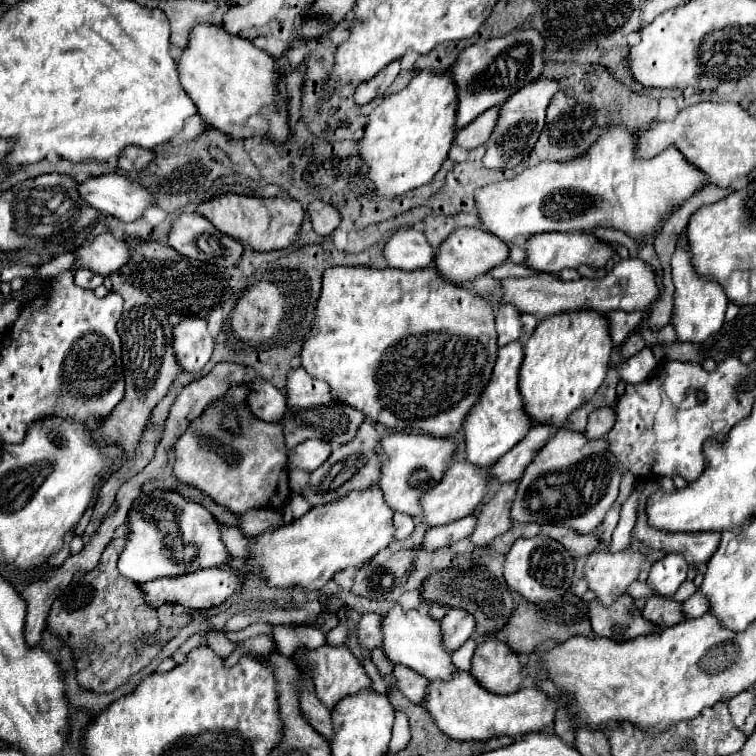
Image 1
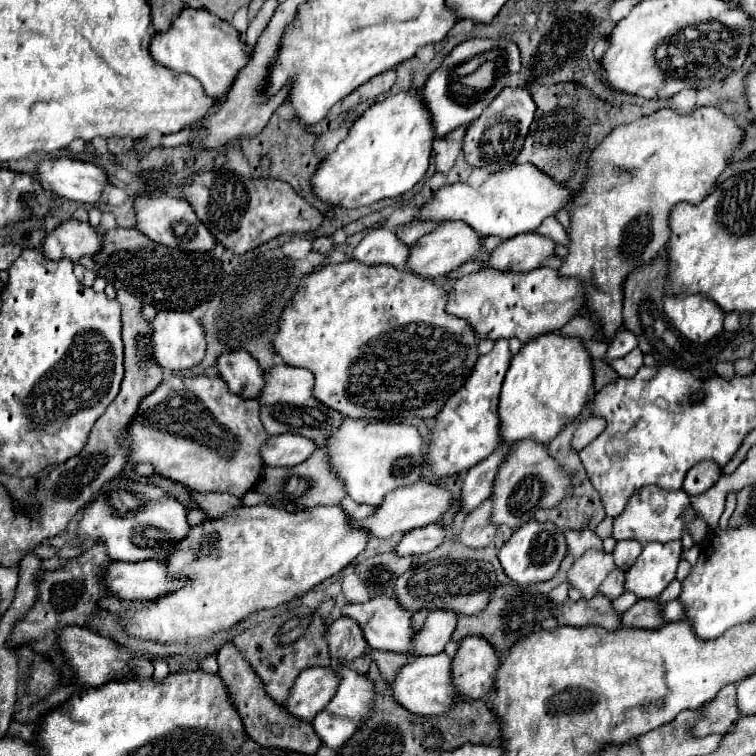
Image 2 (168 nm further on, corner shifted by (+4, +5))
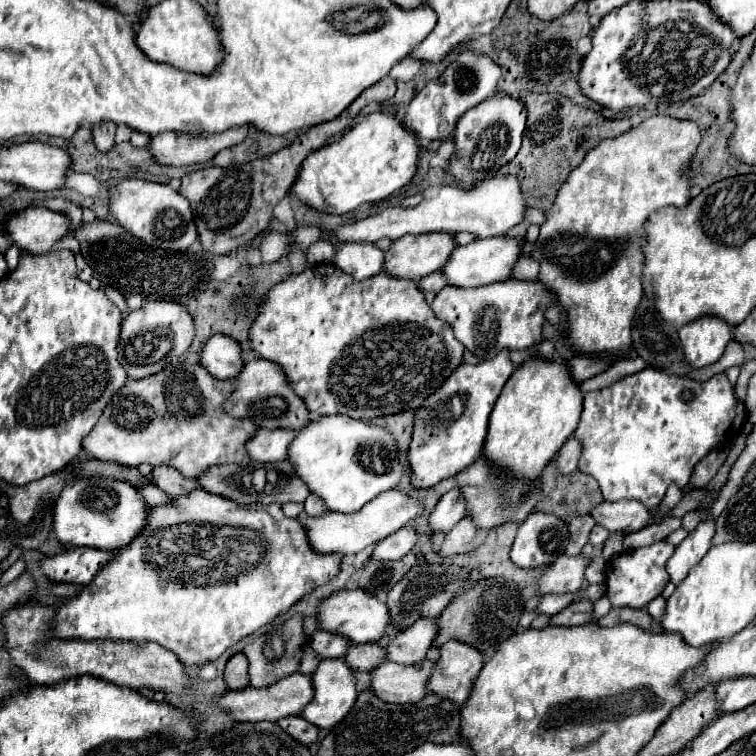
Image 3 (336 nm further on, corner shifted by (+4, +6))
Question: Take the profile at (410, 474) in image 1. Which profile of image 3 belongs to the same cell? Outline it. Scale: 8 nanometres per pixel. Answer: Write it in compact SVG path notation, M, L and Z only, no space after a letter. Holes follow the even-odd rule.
M347 415L315 417L291 443L289 461L311 493L319 495L331 511L339 513L359 511L379 493L395 489L409 469L409 461L399 459L395 437L387 429ZM377 467L381 467L381 473L375 473ZM385 467L387 471L383 471Z

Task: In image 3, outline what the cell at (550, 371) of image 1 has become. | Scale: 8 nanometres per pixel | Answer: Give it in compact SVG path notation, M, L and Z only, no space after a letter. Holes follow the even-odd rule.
M533 357L513 371L505 383L491 419L483 453L515 477L537 479L559 447L575 433L583 409L583 391L569 379L565 361Z

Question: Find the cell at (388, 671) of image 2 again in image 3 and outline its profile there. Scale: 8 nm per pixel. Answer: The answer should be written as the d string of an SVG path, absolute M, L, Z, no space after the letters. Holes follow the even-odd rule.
M377 643L369 645L351 645L345 661L351 669L361 669L361 671L373 671L385 661L385 649L379 647Z

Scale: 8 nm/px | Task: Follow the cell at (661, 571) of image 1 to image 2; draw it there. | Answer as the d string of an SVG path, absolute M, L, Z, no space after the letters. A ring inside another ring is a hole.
M673 540L673 542L651 542L643 548L643 552L639 554L639 558L635 560L635 564L625 570L625 592L633 592L637 598L649 598L649 600L657 600L659 594L667 588L667 584L671 580L675 580L675 572L677 572L677 564L681 560L681 542Z

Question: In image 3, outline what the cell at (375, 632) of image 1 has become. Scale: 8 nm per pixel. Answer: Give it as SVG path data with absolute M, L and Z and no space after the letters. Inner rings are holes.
M319 629L311 637L311 647L323 657L323 659L339 659L345 657L347 649L351 647L351 641L339 633L331 633L325 629Z

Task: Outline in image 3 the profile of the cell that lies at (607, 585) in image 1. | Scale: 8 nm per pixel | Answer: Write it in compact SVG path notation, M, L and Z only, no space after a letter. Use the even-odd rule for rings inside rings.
M583 553L577 557L561 555L555 563L551 563L543 577L537 583L537 593L571 593L579 591L581 583L585 581L585 569L589 567L591 557L585 557Z

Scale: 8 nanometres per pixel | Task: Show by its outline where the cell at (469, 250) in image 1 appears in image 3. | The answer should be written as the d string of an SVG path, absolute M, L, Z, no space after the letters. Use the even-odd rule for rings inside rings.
M427 233L405 235L393 241L385 255L385 269L393 277L403 277L419 283L425 275L431 275L445 267L457 241L451 233Z

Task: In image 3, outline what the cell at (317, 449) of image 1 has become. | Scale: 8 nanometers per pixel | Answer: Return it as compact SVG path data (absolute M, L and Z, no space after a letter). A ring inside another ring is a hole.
M257 429L257 433L247 441L247 453L259 463L279 463L289 457L289 443L293 441L293 431L289 429Z

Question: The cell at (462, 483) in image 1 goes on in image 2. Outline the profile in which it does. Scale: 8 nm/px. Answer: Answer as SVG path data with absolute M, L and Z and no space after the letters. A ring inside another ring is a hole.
M423 480L411 484L411 486L405 486L405 488L397 488L393 492L389 492L381 506L375 508L375 514L363 518L363 520L353 520L351 526L355 530L363 530L367 532L369 536L375 536L375 538L391 538L393 534L403 534L403 532L409 532L413 528L421 528L421 526L427 526L427 524L433 524L437 522L447 510L451 508L451 502L449 502L449 490L441 484L427 484Z

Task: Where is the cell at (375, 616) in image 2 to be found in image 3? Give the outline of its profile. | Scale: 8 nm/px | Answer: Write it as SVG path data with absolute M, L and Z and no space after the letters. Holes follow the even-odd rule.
M349 589L335 591L317 609L319 627L325 629L325 631L341 633L347 639L353 639L353 643L377 643L385 635L385 629L391 623L391 615L389 615L389 607L385 605L387 593L379 593L379 595L374 596L371 597L363 589L355 589L355 591L349 591Z

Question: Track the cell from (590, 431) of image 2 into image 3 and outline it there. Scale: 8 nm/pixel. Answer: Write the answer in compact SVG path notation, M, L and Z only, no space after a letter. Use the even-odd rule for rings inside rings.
M569 439L557 453L557 465L559 465L559 471L563 475L569 475L577 469L577 463L579 463L579 457L581 457L581 441L577 439Z

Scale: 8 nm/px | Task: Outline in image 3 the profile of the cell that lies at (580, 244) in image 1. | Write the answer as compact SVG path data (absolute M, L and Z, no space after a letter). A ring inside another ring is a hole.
M493 237L493 239L477 239L469 245L457 247L451 255L451 259L447 261L447 265L443 267L443 273L447 277L449 285L457 285L457 287L481 287L481 285L489 285L489 283L501 283L511 279L513 269L523 253L523 245L525 239L517 239L517 237Z

